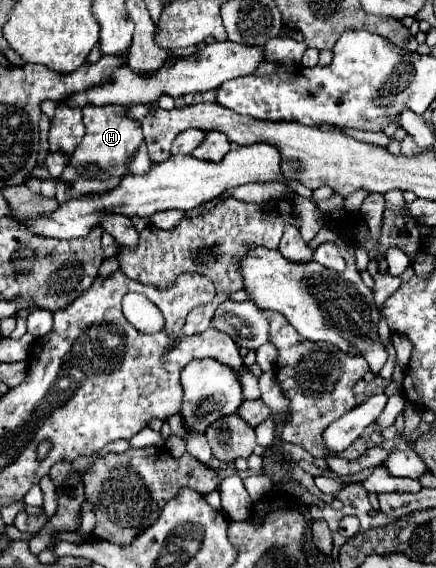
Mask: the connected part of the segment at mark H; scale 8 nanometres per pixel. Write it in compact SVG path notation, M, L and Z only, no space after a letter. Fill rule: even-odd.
M86 106L84 112L84 126L86 134L72 154L72 166L78 170L84 170L86 166L96 166L110 178L122 178L128 172L128 164L132 156L136 154L140 142L144 142L140 134L140 124L136 120L126 118L126 106Z

